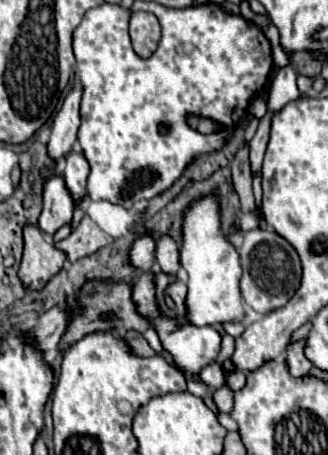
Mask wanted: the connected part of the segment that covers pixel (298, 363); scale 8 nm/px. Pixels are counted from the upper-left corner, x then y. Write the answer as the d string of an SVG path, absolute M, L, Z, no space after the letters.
M306 339L288 343L286 361L288 361L290 373L292 373L294 377L302 377L302 375L306 375L306 373L312 369L312 363L310 363L310 361L306 359L306 355L304 355L304 347L306 347Z

